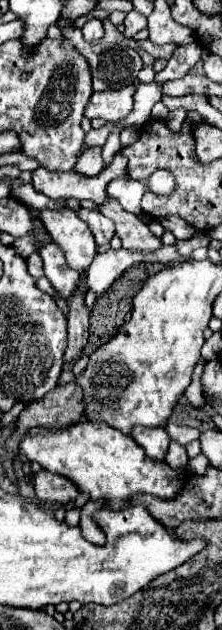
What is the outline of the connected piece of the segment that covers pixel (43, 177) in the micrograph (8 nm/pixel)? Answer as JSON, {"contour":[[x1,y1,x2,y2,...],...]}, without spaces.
{"contour":[[120,151,114,155,112,163,96,177,86,177,76,171,44,171,42,167,32,171,32,185,38,193,44,193,50,199,90,199,94,203,102,203,106,199,106,185,112,179,126,175,124,155]]}

